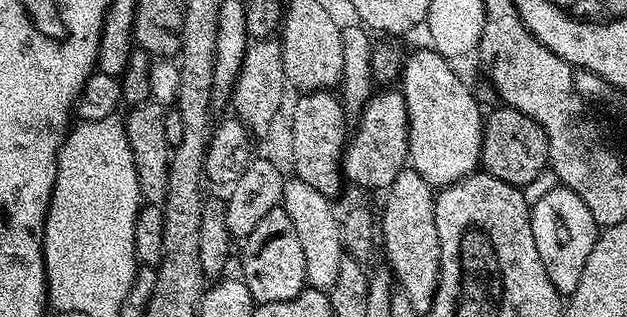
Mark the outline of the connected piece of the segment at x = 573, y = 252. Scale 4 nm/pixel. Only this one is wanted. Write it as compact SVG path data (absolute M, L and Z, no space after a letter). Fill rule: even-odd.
M563 185L550 189L540 201L531 204L530 210L538 257L542 257L542 265L546 265L550 281L554 281L554 289L567 297L578 285L578 277L582 277L582 268L586 266L586 257L590 257L590 249L594 249L596 244L598 228L594 217L590 209L586 209L582 197Z

